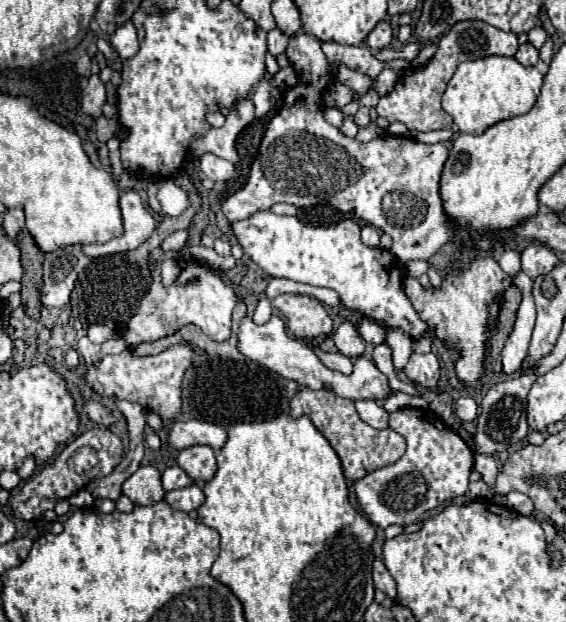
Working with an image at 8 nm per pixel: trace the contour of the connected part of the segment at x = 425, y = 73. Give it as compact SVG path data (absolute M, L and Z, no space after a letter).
M463 20L451 26L451 30L437 40L437 52L435 56L419 68L407 68L399 76L395 88L383 96L377 104L377 114L387 118L389 122L403 122L409 130L429 132L429 130L441 130L451 128L453 120L451 116L441 108L441 96L457 70L457 66L465 60L477 60L485 56L515 56L519 48L517 36L513 32L503 32L487 22L481 20Z

